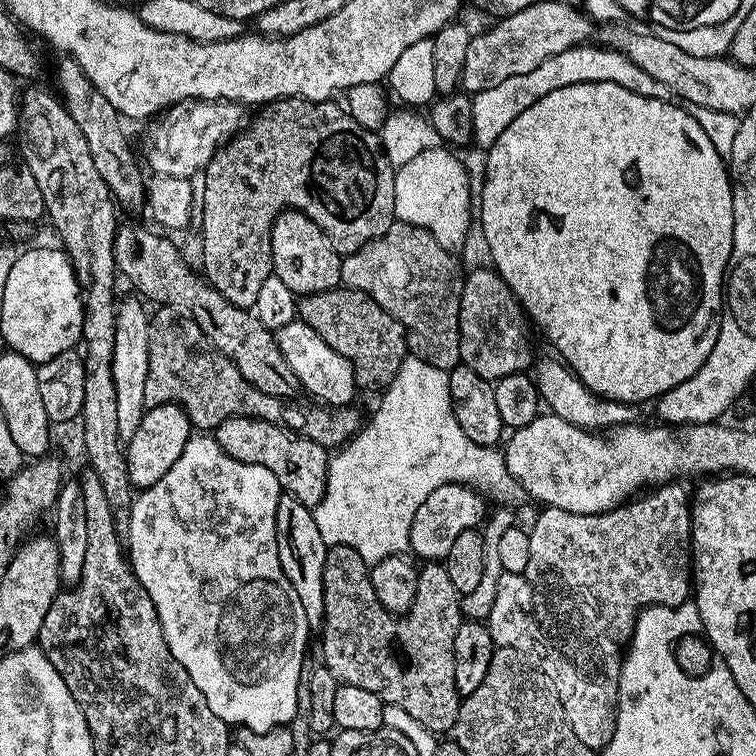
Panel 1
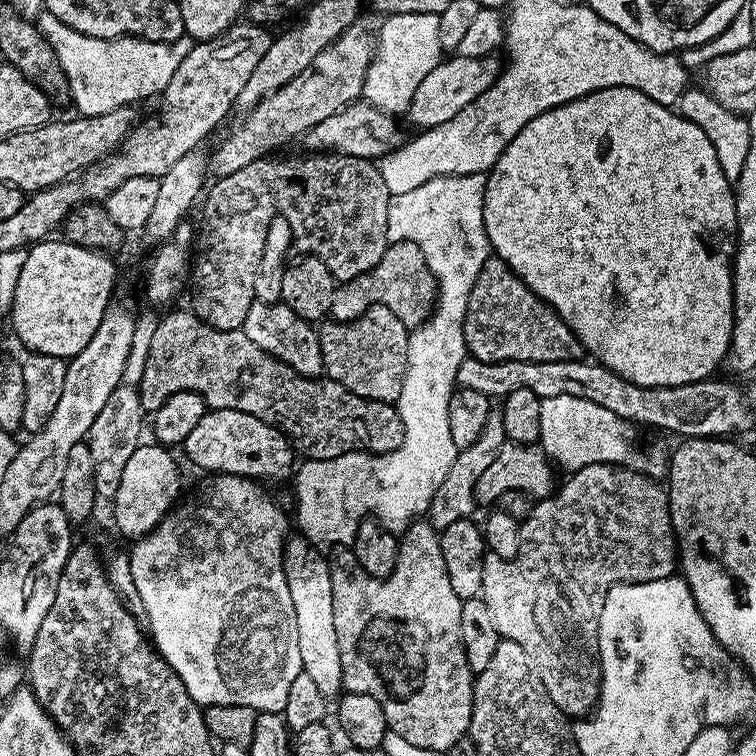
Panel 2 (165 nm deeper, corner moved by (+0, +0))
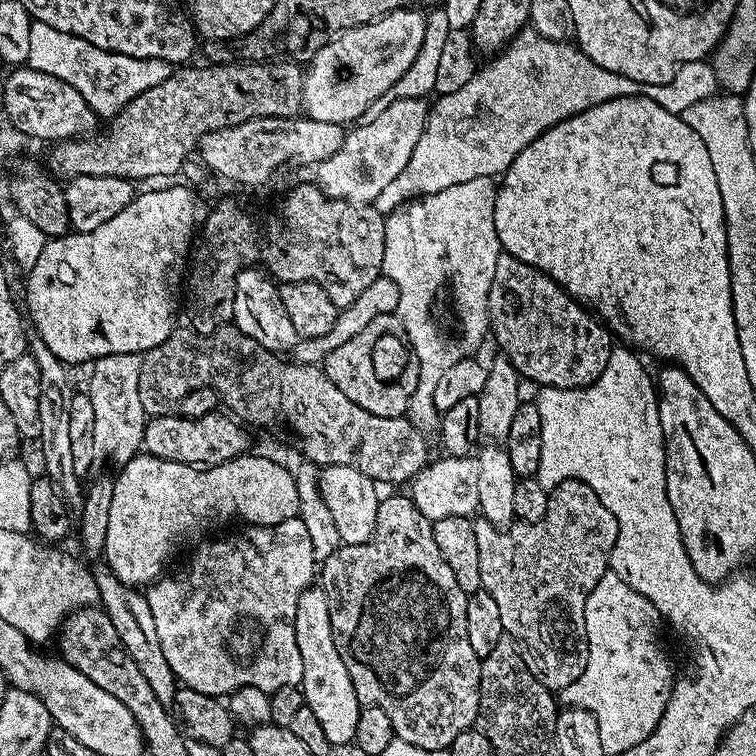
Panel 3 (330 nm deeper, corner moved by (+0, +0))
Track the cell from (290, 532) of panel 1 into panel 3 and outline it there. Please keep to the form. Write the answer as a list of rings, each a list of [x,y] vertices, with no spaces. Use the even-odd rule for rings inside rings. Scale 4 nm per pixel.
[[[323,587],[307,588],[298,598],[294,634],[298,642],[298,654],[302,654],[302,691],[305,705],[314,710],[314,715],[332,745],[351,745],[356,738],[358,714],[362,706],[358,702],[358,694],[354,694],[354,682],[350,682],[350,674],[346,674],[346,662],[342,662],[338,646],[334,646],[330,606],[326,602]]]

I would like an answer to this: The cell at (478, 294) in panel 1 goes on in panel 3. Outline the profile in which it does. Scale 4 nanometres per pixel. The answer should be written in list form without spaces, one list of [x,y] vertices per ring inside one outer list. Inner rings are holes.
[[[501,251],[494,266],[494,282],[490,282],[488,327],[491,339],[496,339],[499,351],[514,366],[525,381],[533,380],[540,388],[585,388],[606,370],[614,347],[614,337],[607,324],[585,309],[561,284],[554,282],[542,270]]]

